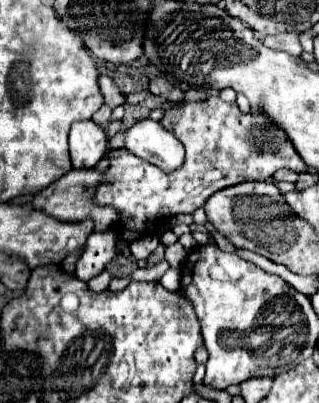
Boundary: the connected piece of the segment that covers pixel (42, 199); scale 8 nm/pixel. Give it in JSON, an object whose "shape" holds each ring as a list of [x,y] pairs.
{"shape":[[[72,169],[68,175],[60,177],[56,183],[52,183],[44,191],[40,191],[34,197],[34,207],[40,211],[46,211],[48,215],[52,215],[56,219],[62,219],[62,221],[92,219],[96,223],[94,231],[98,231],[98,233],[108,231],[114,227],[116,219],[120,219],[120,213],[112,211],[112,207],[100,207],[100,205],[92,203],[92,191],[96,191],[96,183],[104,183],[104,173],[100,173],[96,169],[88,169],[88,171]]]}

